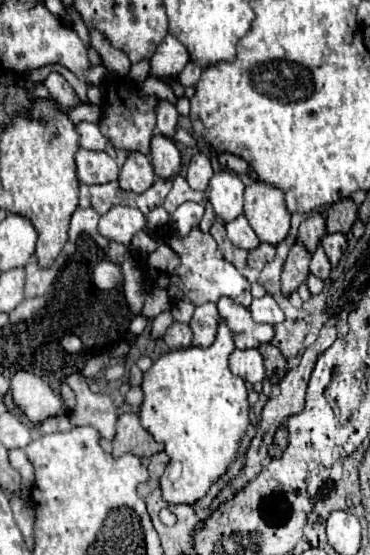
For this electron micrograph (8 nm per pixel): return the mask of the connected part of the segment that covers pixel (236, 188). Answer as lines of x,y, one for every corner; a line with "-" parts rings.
216,172
208,184
208,200
224,222
230,222
242,214
242,194
244,184
238,174
232,172

